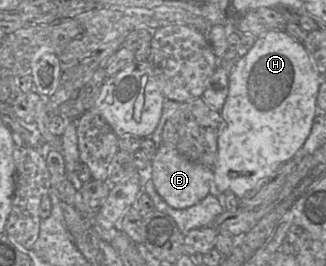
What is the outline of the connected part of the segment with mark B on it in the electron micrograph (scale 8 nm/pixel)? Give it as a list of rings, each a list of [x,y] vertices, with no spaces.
[[[161,143],[151,160],[152,181],[158,194],[172,208],[185,209],[196,205],[210,193],[214,182],[211,168],[194,163],[180,154],[171,144]]]

